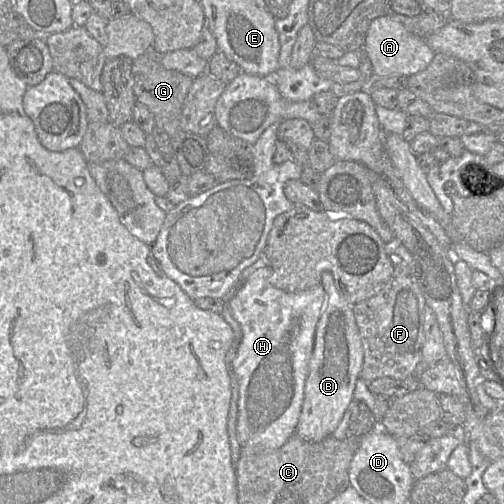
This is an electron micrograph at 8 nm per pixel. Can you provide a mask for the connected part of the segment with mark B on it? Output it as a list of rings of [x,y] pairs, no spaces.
[[[330,272],[322,273],[320,283],[327,295],[327,301],[316,326],[303,405],[295,431],[296,435],[309,442],[321,441],[337,428],[353,400],[355,385],[364,362],[363,345],[353,305],[341,295]]]

